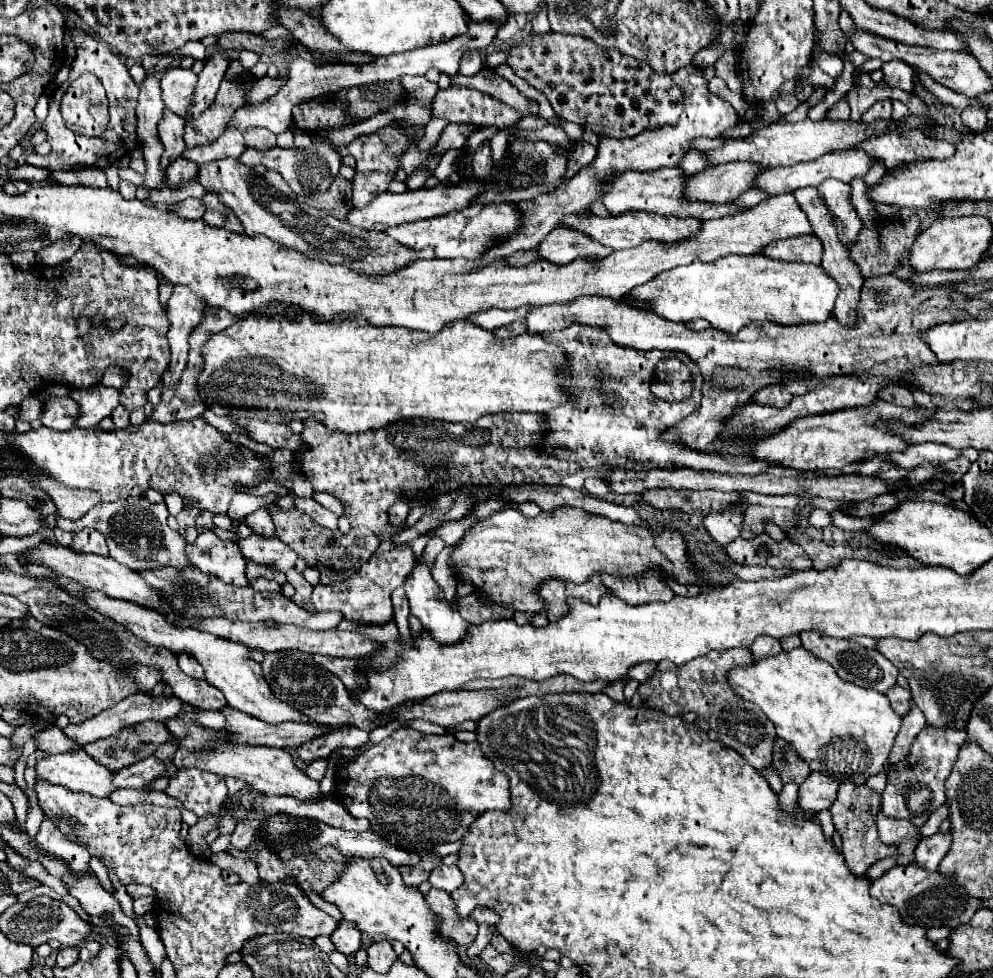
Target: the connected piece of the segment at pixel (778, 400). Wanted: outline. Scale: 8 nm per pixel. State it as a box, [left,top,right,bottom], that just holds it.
[754,386,792,406]

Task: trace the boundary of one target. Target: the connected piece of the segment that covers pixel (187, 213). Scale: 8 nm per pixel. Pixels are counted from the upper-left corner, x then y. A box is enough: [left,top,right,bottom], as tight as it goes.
[170,198,206,220]

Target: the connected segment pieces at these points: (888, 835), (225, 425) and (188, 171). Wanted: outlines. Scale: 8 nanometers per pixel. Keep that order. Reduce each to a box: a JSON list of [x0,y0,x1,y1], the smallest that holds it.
[[878,812,920,866],[204,408,246,436],[166,158,198,186]]

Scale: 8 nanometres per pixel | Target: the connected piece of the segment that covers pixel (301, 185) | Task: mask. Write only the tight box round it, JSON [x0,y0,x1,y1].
[240,144,342,196]

